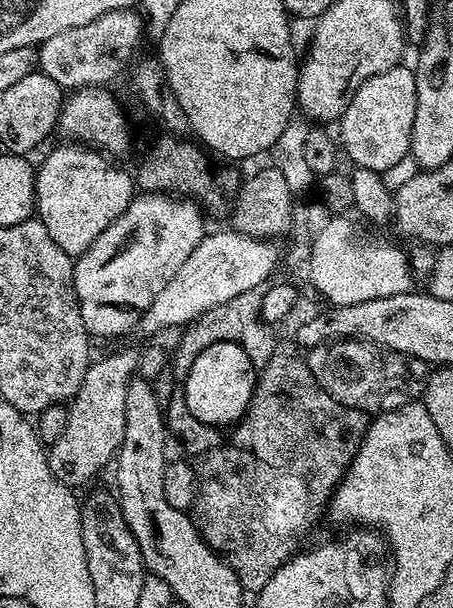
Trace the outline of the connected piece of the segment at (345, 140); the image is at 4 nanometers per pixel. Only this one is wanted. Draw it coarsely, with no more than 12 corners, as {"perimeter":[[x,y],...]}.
{"perimeter":[[400,66],[359,86],[339,121],[356,167],[410,155],[415,78]]}

